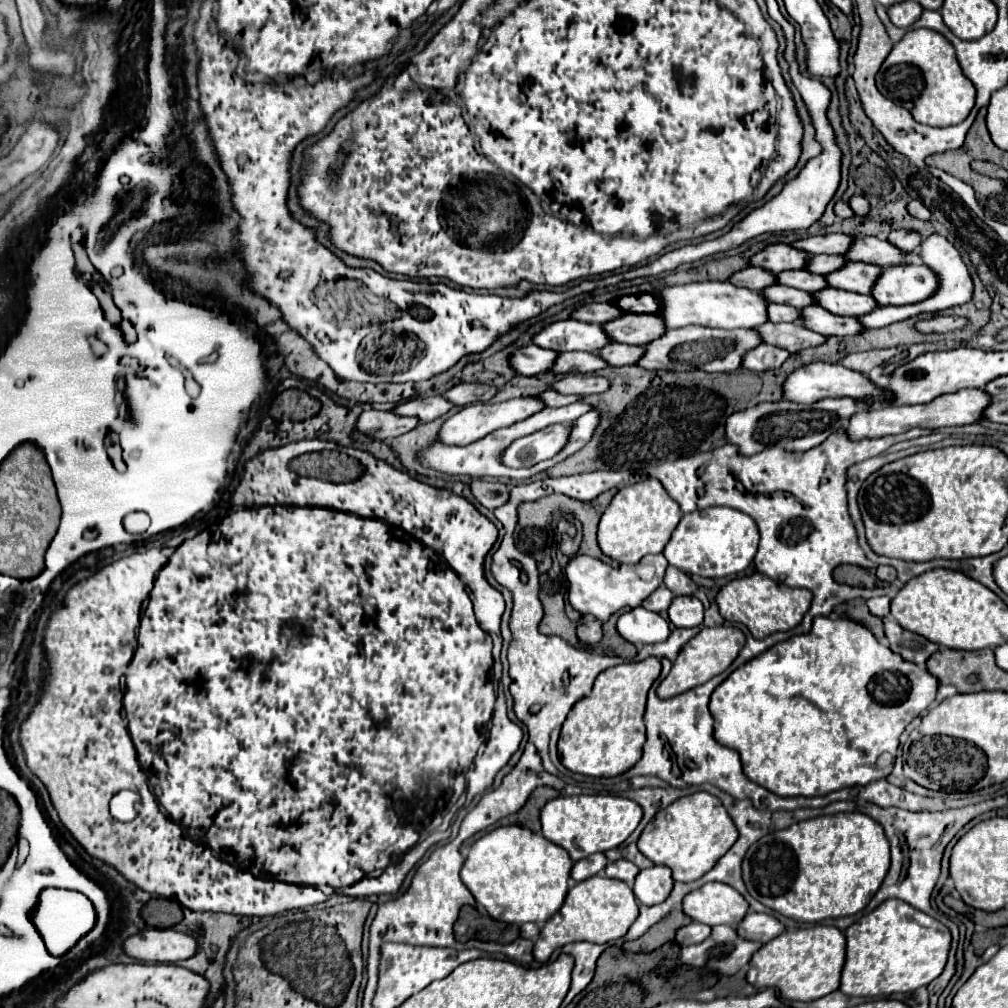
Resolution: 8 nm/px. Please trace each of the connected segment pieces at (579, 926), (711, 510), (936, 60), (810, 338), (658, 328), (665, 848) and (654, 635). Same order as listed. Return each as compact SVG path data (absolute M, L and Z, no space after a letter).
M604 875L588 877L580 883L576 883L568 891L566 901L560 907L560 911L544 923L540 935L534 943L532 955L536 961L546 963L556 949L560 949L572 941L608 943L608 941L622 939L626 935L626 931L630 929L630 925L636 921L636 917L638 917L638 903L636 903L632 889L626 883L622 883L620 879L608 879Z
M708 507L686 513L674 529L662 555L670 565L690 575L702 577L728 577L742 573L758 551L758 527L742 511L732 507Z
M912 29L894 43L892 51L880 67L880 87L884 95L906 107L914 121L930 127L948 127L964 121L974 107L976 89L964 77L954 47L946 41L944 35L932 29Z
M766 321L754 329L760 333L760 339L764 343L782 347L790 353L798 353L800 349L824 343L822 335L812 333L810 329L804 329L798 323L770 323L770 321Z
M634 313L620 315L602 325L604 333L608 333L612 341L630 343L630 345L644 345L660 337L660 333L664 333L666 329L658 315L634 315Z
M700 791L682 797L680 801L674 801L666 809L660 809L654 819L644 827L638 839L638 849L654 865L670 867L674 881L696 881L704 873L708 873L712 865L716 865L718 857L722 857L726 849L734 845L736 837L736 827L732 825L728 813L724 813L720 801Z
M636 607L622 613L616 623L616 629L626 641L634 645L660 643L660 641L666 641L670 635L668 621L644 607Z

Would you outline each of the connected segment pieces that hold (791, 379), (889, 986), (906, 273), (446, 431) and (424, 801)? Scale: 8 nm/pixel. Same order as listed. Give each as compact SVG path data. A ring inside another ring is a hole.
M814 361L814 363L808 363L800 369L794 369L786 381L782 383L782 397L788 399L788 401L794 401L794 403L804 403L804 405L810 405L818 399L824 399L824 397L866 397L870 395L872 399L890 399L890 393L872 385L868 377L864 377L862 373L858 371L850 371L838 363L824 363L824 361Z
M888 899L880 903L874 911L862 915L860 921L852 923L844 931L844 937L846 937L846 961L840 977L840 991L852 997L876 998L888 996L890 993L906 993L922 985L928 985L942 973L950 951L948 927L944 927L934 917L920 913L918 909L912 909L910 905L904 905L902 901L896 899Z
M920 261L902 263L882 269L870 295L880 305L908 305L922 301L936 289L934 273Z
M518 397L518 399L508 399L502 403L472 403L472 405L462 407L458 413L454 413L452 417L448 417L442 423L442 427L438 431L438 441L446 443L446 445L468 445L500 427L508 427L512 423L522 421L522 419L530 417L532 413L538 413L540 409L544 409L544 403L534 397Z
M304 439L304 441L294 441L288 445L276 447L276 449L266 449L262 453L258 453L256 457L248 459L244 463L244 475L242 475L236 491L232 493L232 503L240 505L240 507L258 507L258 509L242 509L242 511L236 511L236 513L224 517L218 525L212 525L210 529L206 529L206 531L198 533L196 537L186 539L182 545L178 545L170 559L162 553L161 547L151 546L142 552L134 552L128 557L122 557L122 559L98 569L94 575L72 585L66 591L64 603L50 615L46 629L44 629L42 697L32 707L28 719L20 725L20 745L22 745L24 757L26 757L26 765L46 785L52 805L58 811L60 821L72 833L72 837L88 851L88 855L112 865L120 875L124 875L128 881L132 881L142 891L160 895L164 899L174 899L182 907L188 907L192 911L216 911L216 913L244 915L244 909L248 909L248 917L252 917L250 913L254 913L258 917L276 915L276 913L282 913L288 909L300 909L300 907L316 905L327 900L325 894L316 888L318 885L328 885L332 889L342 889L342 887L350 885L346 889L346 895L350 895L350 897L398 893L408 871L422 859L422 855L404 855L404 853L408 849L412 849L420 839L424 839L428 835L428 831L436 829L442 823L444 815L454 805L452 803L454 777L466 775L468 769L472 769L472 761L474 761L474 769L468 775L468 785L466 785L468 801L472 801L472 797L476 793L482 793L484 789L488 789L492 785L496 773L510 761L510 757L514 755L514 751L518 749L518 745L522 741L520 727L508 719L503 686L499 686L496 698L492 681L490 681L492 637L496 643L496 647L494 647L494 659L496 659L496 655L500 653L500 645L502 645L500 621L502 621L502 613L504 613L502 593L498 589L490 587L490 583L484 577L484 557L498 539L498 529L494 527L494 523L488 521L464 497L424 485L424 483L412 479L408 473L402 473L402 471L390 467L388 463L376 459L374 455L370 455L366 451L342 447L342 451L346 451L346 455L354 457L364 467L364 473L358 479L348 481L348 483L330 483L330 481L320 481L320 479L312 479L312 477L298 477L296 473L292 473L288 469L290 459L294 459L302 453L308 453L308 451L322 451L322 449L340 449L340 447L336 443L322 441L322 439L312 439L312 441ZM466 587L474 595L474 611L472 611L472 601L468 597ZM146 597L148 597L148 607L140 621L140 605ZM124 673L126 673L124 711L126 711L128 721L120 715L120 709L122 709L120 677ZM490 717L492 717L492 727L490 727L488 741L484 743L484 727L488 725ZM482 743L484 743L482 753L478 755L478 759L474 759L476 751ZM122 789L132 789L142 797L142 805L140 805L142 813L132 823L92 823L92 809L96 809L96 821L116 821L108 811L108 803L110 803L112 795L116 795ZM156 799L168 811L170 819L180 827L176 827L166 815L160 813ZM372 871L382 871L382 873L378 877L366 877Z

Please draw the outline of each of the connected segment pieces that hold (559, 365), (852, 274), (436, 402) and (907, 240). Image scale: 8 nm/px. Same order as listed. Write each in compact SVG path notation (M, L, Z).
M558 353L552 373L594 373L598 369L606 367L606 361L596 357L596 353Z
M848 261L844 267L824 275L826 283L836 289L852 291L852 293L868 293L868 285L876 279L876 273L880 273L880 267L868 265L868 263L852 263Z
M422 397L422 399L410 399L398 403L392 409L392 413L404 417L418 417L420 421L432 421L444 415L448 409L452 409L452 405L448 405L448 401L444 401L442 397Z
M904 229L892 231L888 235L888 243L892 243L894 247L898 247L904 253L916 253L916 245L920 245L920 241L922 241L922 237L918 233L904 231Z

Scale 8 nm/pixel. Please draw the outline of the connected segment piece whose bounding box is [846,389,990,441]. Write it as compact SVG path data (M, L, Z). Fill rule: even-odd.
M962 389L960 393L946 393L924 405L878 407L878 409L870 409L864 413L856 413L846 427L846 435L852 441L860 441L860 439L874 439L874 437L884 437L884 435L898 435L912 427L940 429L940 427L976 423L976 421L980 421L980 413L988 401L990 401L990 397L980 389Z

